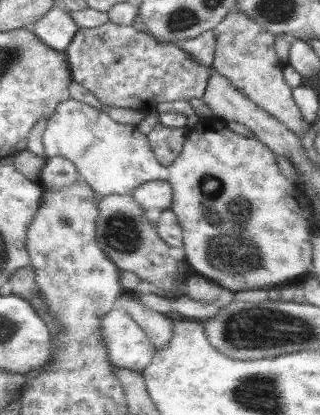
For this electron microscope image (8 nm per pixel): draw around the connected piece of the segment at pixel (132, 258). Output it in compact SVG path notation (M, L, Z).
M105 195L99 198L99 218L97 218L97 243L105 251L109 260L117 269L135 273L140 279L166 290L168 295L180 294L181 284L185 278L183 262L177 262L169 253L171 246L163 241L157 234L153 220L131 195Z

